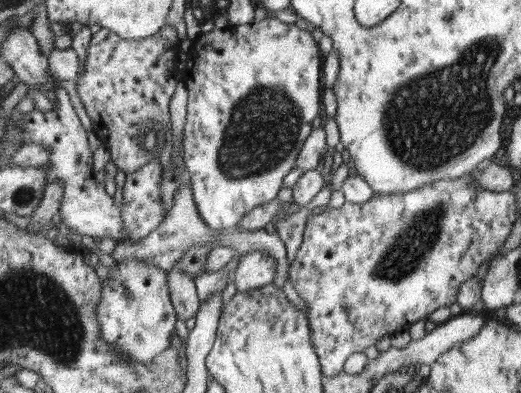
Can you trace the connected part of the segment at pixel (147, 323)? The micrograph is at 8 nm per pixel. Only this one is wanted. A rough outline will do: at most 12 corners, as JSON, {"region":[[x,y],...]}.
{"region":[[115,263],[96,306],[113,350],[148,363],[176,322],[167,272]]}

